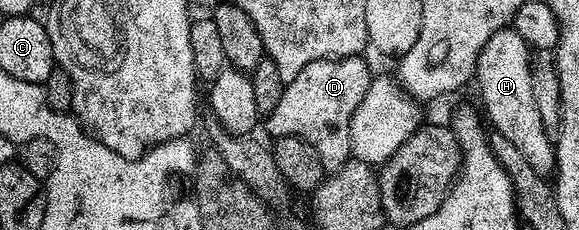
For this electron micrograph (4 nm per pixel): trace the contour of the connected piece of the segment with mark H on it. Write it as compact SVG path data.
M512 26L499 29L477 56L475 85L481 91L481 100L485 103L483 112L492 131L503 134L503 138L531 162L531 170L548 177L555 168L555 144L547 134L539 106L535 104L535 90L531 90L533 64L529 55L529 45L519 38Z

